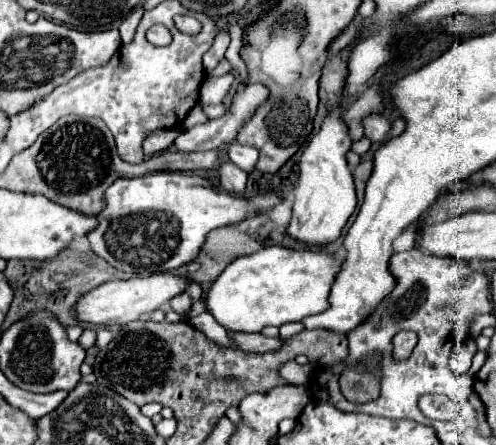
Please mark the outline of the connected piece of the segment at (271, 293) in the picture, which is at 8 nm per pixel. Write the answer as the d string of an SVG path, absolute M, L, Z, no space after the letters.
M272 244L250 256L236 258L212 284L206 304L208 312L228 330L236 332L260 332L264 326L282 326L286 322L300 322L306 316L324 312L330 302L328 294L340 272L342 258L336 252L328 252L326 248L308 248L308 250L292 250L288 246Z

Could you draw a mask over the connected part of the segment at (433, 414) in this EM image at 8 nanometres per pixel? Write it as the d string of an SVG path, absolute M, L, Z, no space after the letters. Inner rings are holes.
M426 394L420 397L418 405L422 413L431 419L450 421L460 417L460 408L456 401L446 395Z

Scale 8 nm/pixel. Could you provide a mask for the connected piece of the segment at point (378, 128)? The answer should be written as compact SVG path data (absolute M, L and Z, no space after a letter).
M372 114L368 118L364 118L364 128L366 128L366 136L372 140L372 142L386 142L388 140L388 132L392 128L392 122L384 116L378 116L378 114Z

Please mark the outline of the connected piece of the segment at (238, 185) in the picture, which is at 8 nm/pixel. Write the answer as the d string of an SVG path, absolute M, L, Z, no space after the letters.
M224 162L218 168L218 176L220 176L220 184L232 192L232 194L244 194L246 190L246 172L240 170L234 162Z

